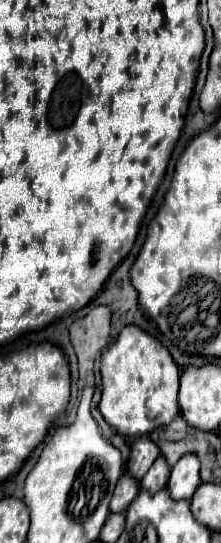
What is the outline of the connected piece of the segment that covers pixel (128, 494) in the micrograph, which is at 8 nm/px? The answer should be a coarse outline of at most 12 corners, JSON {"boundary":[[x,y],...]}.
{"boundary":[[125,473],[109,503],[111,513],[123,513],[139,493],[139,483]]}

